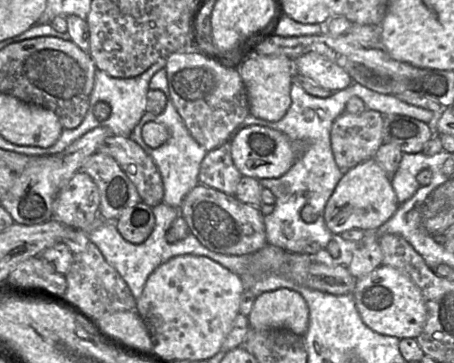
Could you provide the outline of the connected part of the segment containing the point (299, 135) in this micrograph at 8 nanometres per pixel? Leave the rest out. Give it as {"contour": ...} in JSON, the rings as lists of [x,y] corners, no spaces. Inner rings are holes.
{"contour":[[[357,82],[340,91],[333,92],[329,97],[321,98],[307,93],[297,83],[290,88],[291,105],[286,114],[278,121],[267,121],[249,114],[244,121],[233,131],[228,141],[240,130],[250,125],[268,127],[284,133],[296,150],[296,160],[292,167],[278,178],[258,179],[263,188],[269,189],[275,196],[274,210],[265,215],[264,225],[267,243],[282,248],[291,253],[306,253],[305,247],[311,242],[317,242],[320,250],[314,254],[307,254],[312,263],[321,263],[330,267],[348,266],[358,249],[360,242],[343,239],[339,234],[332,233],[326,226],[323,213],[326,203],[332,195],[343,173],[337,166],[331,149],[330,132],[334,120],[345,111],[348,100],[359,97],[366,108],[385,115],[403,115],[411,117],[429,125],[433,125],[438,114],[407,104],[394,95],[381,94],[372,91]],[[305,205],[311,205],[317,213],[314,222],[307,223],[302,220],[300,212]],[[334,241],[339,246],[339,256],[333,257],[327,250],[327,245]]]}

